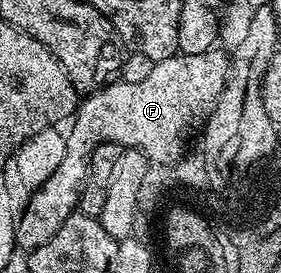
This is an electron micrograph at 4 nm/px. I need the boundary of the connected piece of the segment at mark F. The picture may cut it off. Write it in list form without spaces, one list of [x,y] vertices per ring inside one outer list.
[[[213,48],[201,54],[181,54],[177,52],[174,57],[167,58],[155,63],[153,71],[145,81],[138,84],[126,83],[123,80],[109,82],[100,90],[93,90],[87,95],[88,98],[79,103],[76,113],[71,119],[72,127],[66,130],[66,152],[62,156],[62,164],[39,188],[31,191],[32,199],[24,210],[24,215],[19,215],[16,222],[16,244],[25,252],[36,250],[39,246],[46,244],[48,240],[66,218],[78,210],[82,188],[86,184],[90,156],[98,144],[113,142],[122,148],[141,150],[149,161],[168,161],[176,157],[176,151],[180,150],[180,131],[184,130],[185,124],[194,120],[194,115],[205,111],[209,103],[216,103],[218,96],[224,91],[224,85],[228,79],[228,68],[230,58],[227,53],[223,54],[220,48]]]

